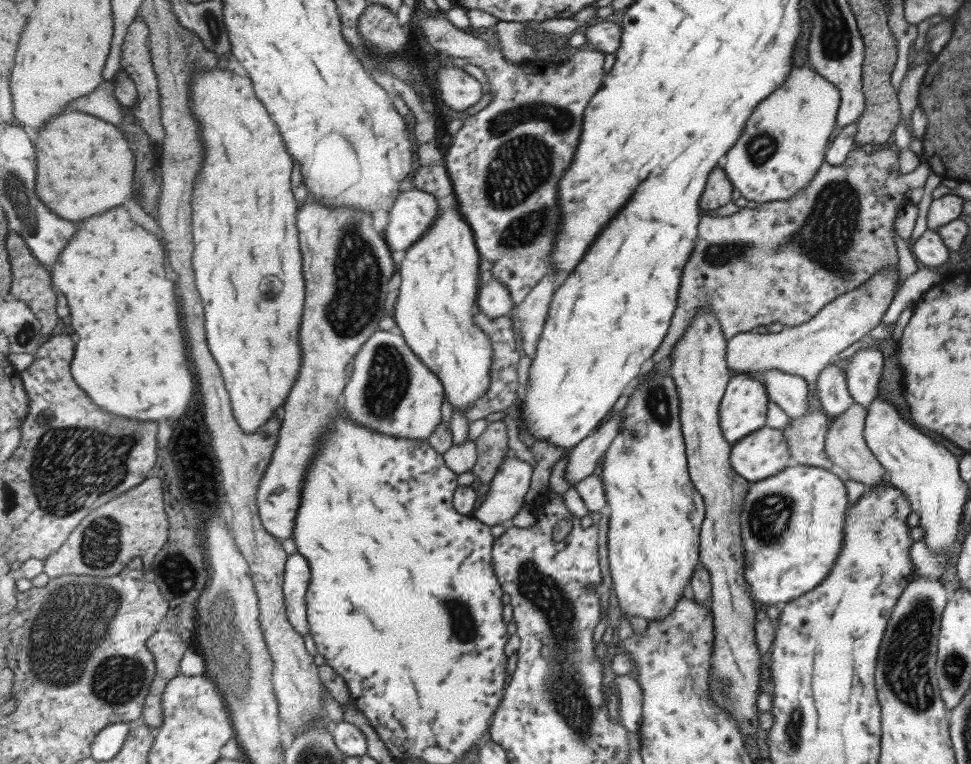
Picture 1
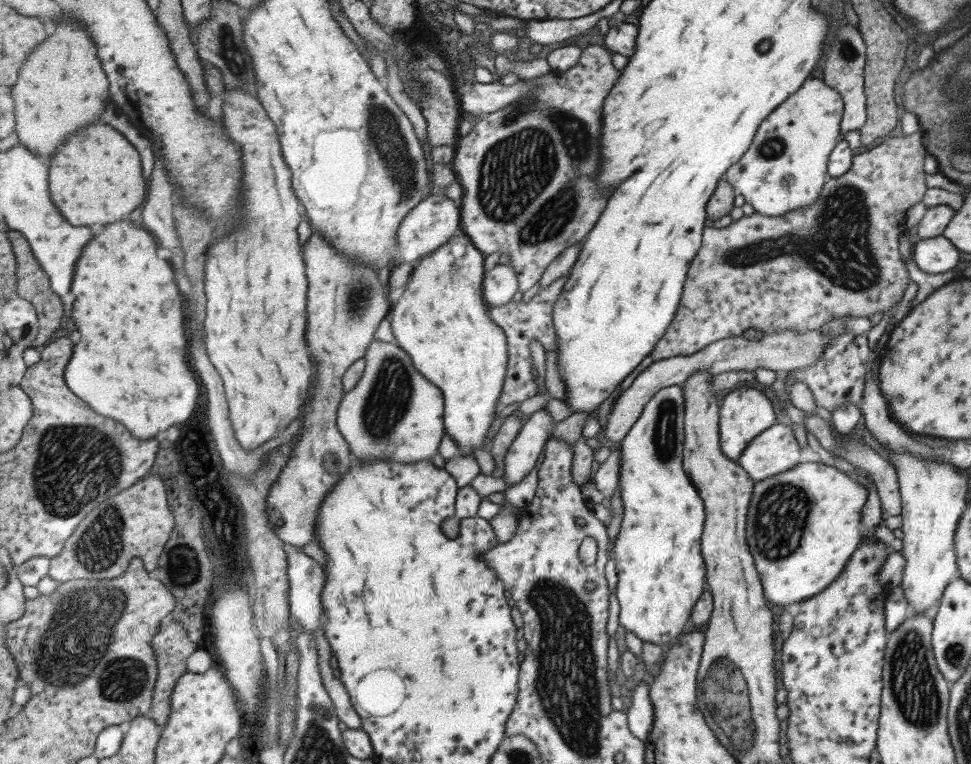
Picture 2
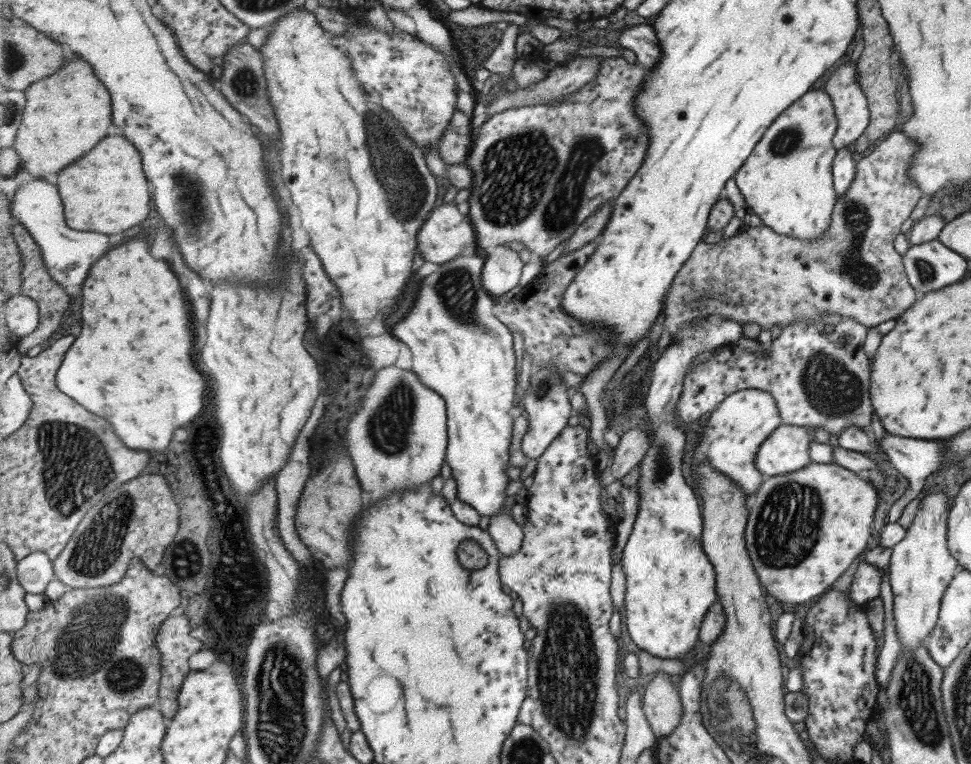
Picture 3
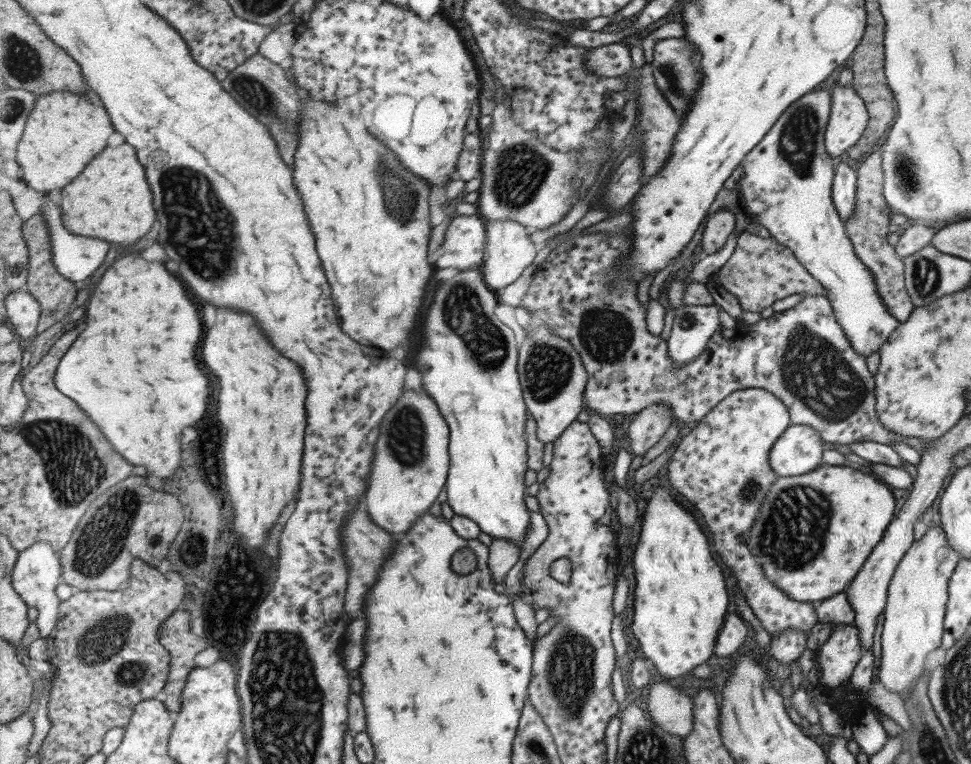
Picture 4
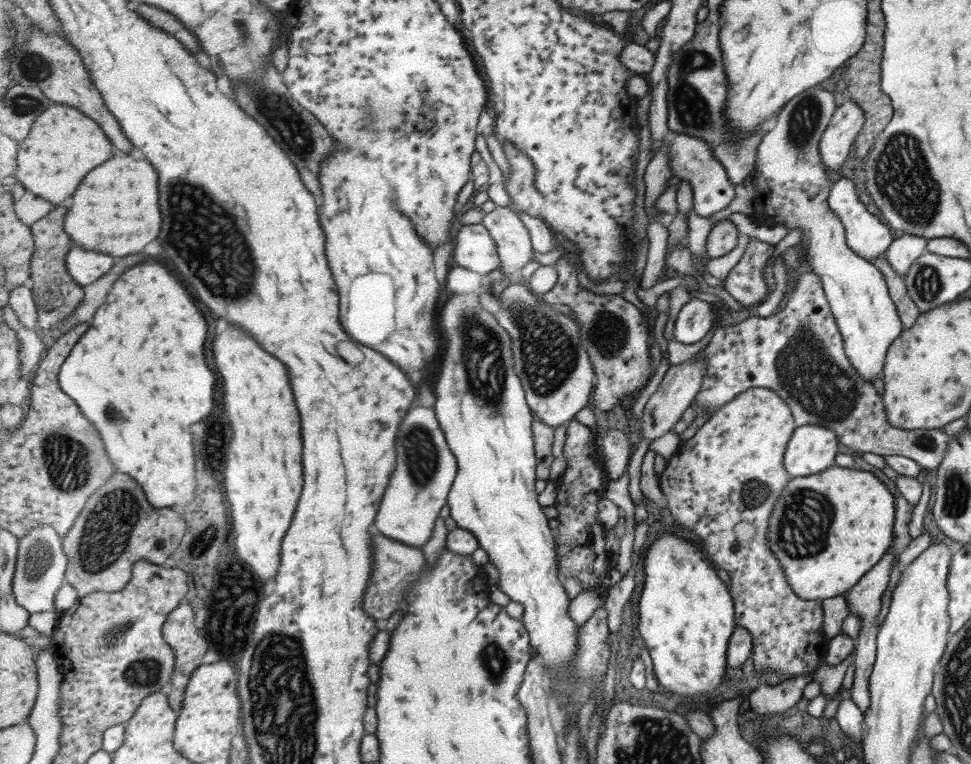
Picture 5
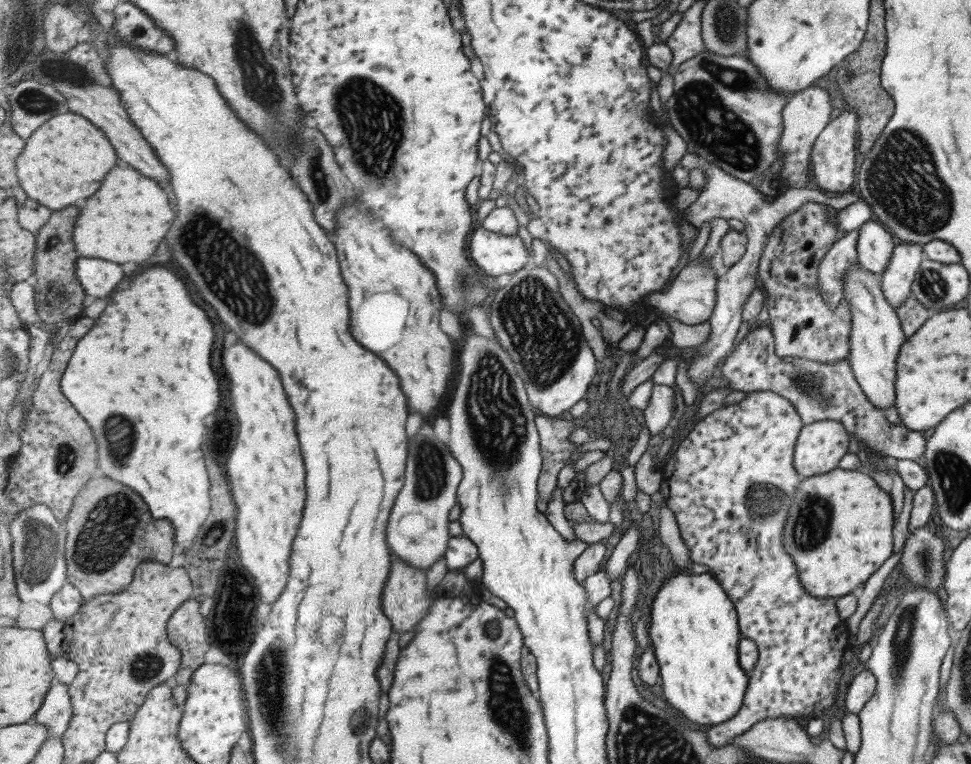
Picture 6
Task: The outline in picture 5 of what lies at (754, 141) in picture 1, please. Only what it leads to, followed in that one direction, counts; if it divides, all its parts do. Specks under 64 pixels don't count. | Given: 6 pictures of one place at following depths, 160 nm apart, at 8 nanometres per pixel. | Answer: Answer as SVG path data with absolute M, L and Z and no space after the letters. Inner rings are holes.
M811 87L786 103L787 110L779 110L773 116L758 146L752 180L755 190L753 203L763 210L765 216L770 216L773 224L784 224L788 231L801 230L800 246L805 247L805 261L812 273L818 275L824 297L841 335L845 356L856 373L871 383L875 376L882 373L887 349L902 333L903 328L881 271L869 261L858 257L847 246L843 225L836 214L831 212L826 201L830 189L829 180L819 156L818 144L836 107L833 94Z

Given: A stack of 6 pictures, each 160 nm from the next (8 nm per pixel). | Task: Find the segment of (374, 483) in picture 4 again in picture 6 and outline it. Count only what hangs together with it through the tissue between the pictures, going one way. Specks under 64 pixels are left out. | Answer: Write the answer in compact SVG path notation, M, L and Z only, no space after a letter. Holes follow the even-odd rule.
M424 420L411 437L405 486L395 502L389 528L386 530L393 554L415 568L426 571L441 556L445 558L447 549L450 549L449 512L459 504L458 490L464 476L462 463L451 452L450 447L437 438L431 425L431 421Z

